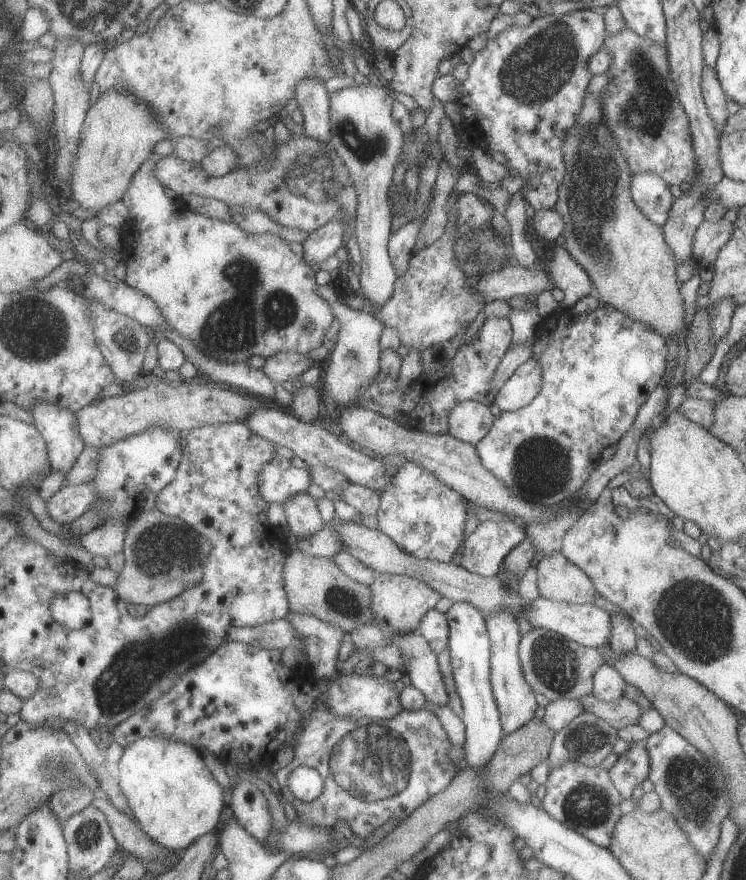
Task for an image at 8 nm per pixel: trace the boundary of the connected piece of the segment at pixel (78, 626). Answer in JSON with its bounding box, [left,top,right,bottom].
[52,591,93,630]

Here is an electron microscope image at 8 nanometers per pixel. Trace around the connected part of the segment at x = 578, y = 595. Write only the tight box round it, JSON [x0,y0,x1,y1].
[538,552,598,604]

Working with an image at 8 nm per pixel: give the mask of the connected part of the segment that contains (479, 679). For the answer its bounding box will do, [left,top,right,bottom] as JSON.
[447,602,505,770]

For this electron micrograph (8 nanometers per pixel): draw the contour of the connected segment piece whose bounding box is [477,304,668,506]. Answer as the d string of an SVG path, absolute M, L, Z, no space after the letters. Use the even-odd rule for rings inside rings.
M601 304L594 312L586 314L586 316L575 315L571 323L564 328L557 328L556 324L549 326L549 315L546 317L545 322L539 326L537 332L537 341L535 342L535 358L541 361L542 368L544 369L545 383L542 389L542 394L530 406L522 408L518 411L502 411L498 416L497 423L492 428L492 432L481 443L478 443L478 452L482 456L482 462L490 472L494 472L498 478L503 478L504 482L522 498L532 500L536 504L542 506L558 506L566 502L568 498L577 495L587 483L586 480L590 478L600 466L600 452L606 446L616 444L620 438L624 438L626 432L634 426L637 422L638 411L644 406L649 394L652 394L658 383L666 372L666 364L668 364L668 344L656 330L652 330L648 324L642 324L637 320L632 320L626 313L620 312L619 308L614 308L614 305Z

